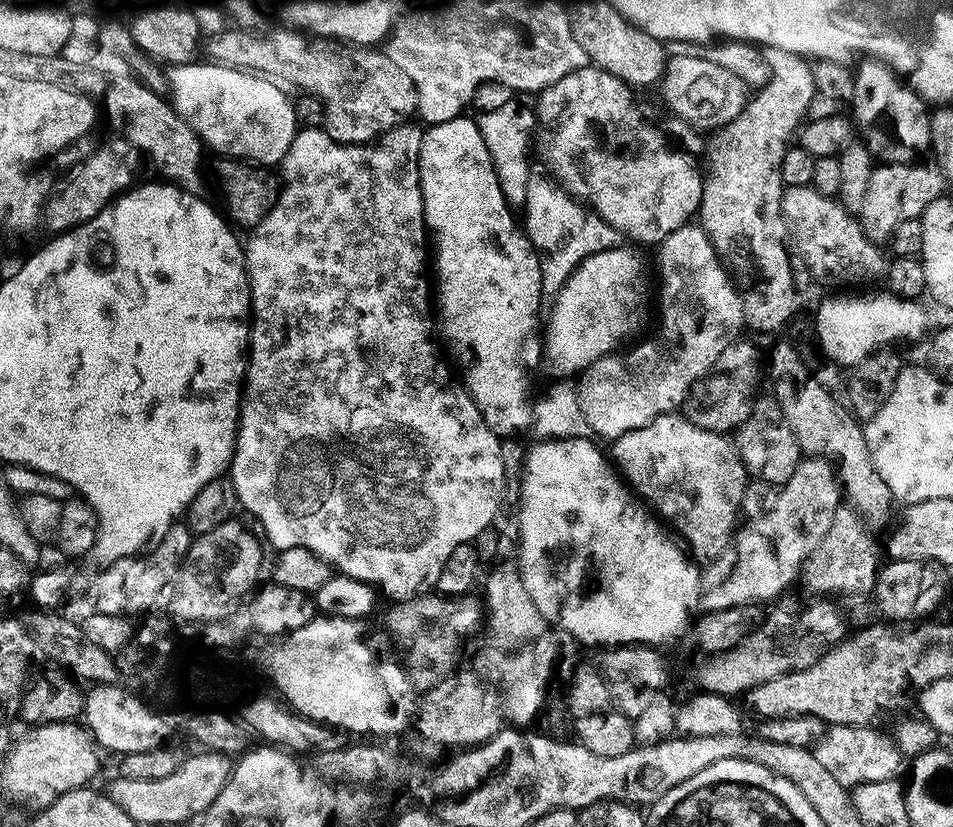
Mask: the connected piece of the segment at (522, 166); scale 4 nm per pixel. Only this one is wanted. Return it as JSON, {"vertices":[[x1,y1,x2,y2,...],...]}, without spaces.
{"vertices":[[513,102,502,106,502,110,483,113,479,117,480,133,492,155,492,161,498,174,498,182,504,191,509,205,513,209,523,209,530,186,534,182,532,176,532,152,534,156,534,133,537,131,537,113,524,104]]}

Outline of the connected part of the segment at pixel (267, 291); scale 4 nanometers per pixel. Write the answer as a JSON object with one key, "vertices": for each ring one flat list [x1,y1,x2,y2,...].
{"vertices":[[409,122,409,123,407,123,407,124,405,124,405,125,404,125,404,127,403,127,403,128,395,128,395,130,393,130,393,132,388,132,388,133,387,133,387,134,385,134,385,135,384,135,384,136,382,136,382,137,380,137,380,139,379,139,379,141,378,141,378,142,377,142,377,143,375,143,375,144,373,144,373,145,371,145,371,146,361,146,361,145,358,145,358,144,339,144,339,143,338,143,338,142,334,142,334,138,330,138,330,137,329,137,329,136,328,136,328,134,327,134,327,131,324,131,324,130,321,130,321,129,320,129,320,132,319,132,319,130,318,130,318,129,316,129,316,128,308,128,308,129,306,129,306,130,305,130,305,132,304,132,304,129,303,129,303,130,300,130,300,131,297,131,297,134,296,134,296,141,295,141,295,142,294,142,294,146,293,146,293,147,292,147,292,148,291,148,291,149,290,149,290,150,289,150,289,152,288,152,288,153,287,153,287,154,286,154,286,158,285,158,285,159,284,159,284,163,283,163,283,165,282,165,282,171,284,171,284,184,283,184,283,180,282,180,282,187,281,187,281,188,280,188,280,196,279,196,279,198,278,198,278,199,276,199,276,205,275,205,275,206,274,206,274,207,272,207,272,212,271,212,271,214,269,214,269,216,267,216,267,217,266,217,266,218,265,218,265,219,264,219,264,221,263,221,263,222,261,222,261,223,260,223,260,224,259,224,259,225,258,225,258,227,256,227,256,228,253,228,253,229,251,229,251,232,250,232,250,235,249,235,249,236,252,236,252,237,250,237,250,238,249,238,249,240,246,240,246,247,245,247,245,248,244,248,244,264,245,264,245,265,246,265,246,266,247,266,247,267,248,267,248,281,249,281,249,282,250,282,250,290,251,290,251,291,252,291,252,314,251,314,251,319,252,319,252,321,251,321,251,324,250,324,250,375,249,375,249,377,248,377,248,379,247,379,247,381,246,381,246,384,247,384,247,388,246,388,246,397,245,397,245,399,244,399,244,407,243,407,243,408,242,408,242,409,241,409,241,418,240,418,240,434,239,434,239,436,237,436,237,438,236,438,236,456,235,456,235,457,234,457,234,458,233,458,233,459,232,459,232,466,231,466,231,469,230,469,230,479,231,479,231,482,232,482,232,484,233,484,233,486,235,486,235,488,236,488,236,492,237,492,237,498,238,498,238,500,239,500,239,507,240,507,240,508,241,508,241,509,243,509,243,511,244,511,244,512,245,512,245,513,248,513,248,514,250,514,250,515,253,515,253,516,254,516,254,518,255,518,255,519,256,519,256,520,257,520,257,522,258,522,258,523,259,523,259,524,260,524,260,526,261,526,261,529,262,529,262,532,263,532,263,535,264,535,264,536,266,536,266,535,268,535,268,540,269,540,269,542,270,542,270,543,272,543,272,544,273,544,273,546,274,546,274,547,276,547,276,550,279,550,279,551,280,551,280,552,285,552,285,551,286,551,286,550,294,550,294,549,295,549,295,548,305,548,305,549,306,549,306,550,310,550,310,551,311,551,311,552,313,552,313,553,314,553,314,554,318,554,318,558,322,558,322,559,323,559,323,560,324,560,324,561,326,561,326,562,327,562,327,564,330,564,330,565,332,565,332,567,333,567,333,569,335,569,335,571,336,571,336,572,337,572,337,573,339,573,339,575,341,575,341,576,348,576,348,577,349,577,349,578,350,578,350,579,351,579,351,580,360,580,360,581,362,581,362,582,363,582,363,583,364,583,364,584,370,584,370,585,372,585,372,586,373,586,373,587,374,587,374,588,376,588,376,589,378,589,378,590,381,590,381,591,382,591,382,592,383,592,383,590,384,590,384,591,386,591,386,592,389,592,389,594,390,594,390,595,392,595,392,596,394,596,394,597,395,597,395,598,394,598,394,600,395,600,395,601,398,601,398,602,407,602,407,601,409,601,409,600,415,600,415,599,417,599,417,598,424,598,424,597,427,597,427,596,428,596,428,595,429,595,429,594,432,594,432,593,435,593,435,592,436,592,436,591,437,591,437,589,439,589,439,587,440,587,440,579,441,579,441,578,442,578,442,570,446,570,446,562,450,562,450,557,452,557,452,555,453,555,453,554,454,554,454,550,458,550,458,546,466,546,466,545,467,545,467,544,475,544,475,543,476,543,476,539,477,539,477,538,478,538,478,536,479,536,479,534,481,534,481,533,482,533,482,531,484,531,484,530,486,530,486,529,487,529,487,528,491,528,491,527,493,527,493,525,495,525,495,524,496,524,496,523,497,523,497,522,496,522,496,521,495,521,495,520,496,520,496,519,498,519,498,518,499,518,499,516,500,516,500,507,502,507,502,506,503,506,503,504,504,504,504,448,503,448,503,446,502,446,502,445,500,445,500,444,503,444,503,443,502,443,502,440,501,440,501,437,498,437,498,436,496,436,496,435,495,435,495,434,494,434,494,430,490,430,490,426,486,426,486,418,482,418,482,414,481,414,481,413,480,413,480,411,479,411,479,410,478,410,478,406,477,406,477,405,476,405,476,403,475,403,475,402,474,402,474,398,473,398,473,397,472,397,472,396,471,396,471,394,469,394,469,392,468,392,468,390,467,390,467,388,465,388,465,387,464,387,464,385,463,385,463,383,461,383,461,381,460,381,460,380,459,380,459,379,457,379,457,377,456,377,456,380,455,380,455,378,454,378,454,377,452,377,452,372,451,372,451,370,450,370,450,369,448,369,448,364,447,364,447,362,446,362,446,361,444,361,444,360,443,360,443,358,442,358,442,357,440,357,440,348,441,348,441,345,440,345,440,344,439,344,439,343,438,343,438,340,437,340,437,344,438,344,438,345,436,345,436,340,435,340,435,338,434,338,434,337,432,337,432,328,433,328,433,332,434,332,434,304,433,304,433,301,432,301,432,304,431,304,431,302,430,302,430,301,428,301,428,280,429,280,429,284,430,284,430,233,429,233,429,231,428,231,428,229,427,229,427,227,426,227,426,221,425,221,425,218,424,218,424,191,423,191,423,190,422,190,422,182,421,182,421,181,420,181,420,155,421,155,421,154,422,154,422,142,423,142,423,141,424,141,424,134,425,134,425,129,424,129,424,128,423,128,423,127,420,127,420,128,415,128,415,126,414,126,414,125,415,125,415,123,412,123,412,122]]}

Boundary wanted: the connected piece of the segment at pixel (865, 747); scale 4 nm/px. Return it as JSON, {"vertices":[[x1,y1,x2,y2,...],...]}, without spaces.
{"vertices":[[850,725,832,726,819,743,815,745,814,753,819,762,822,762,834,778,844,788,855,790,862,784,873,784,874,782,886,782,895,780,901,774,900,760,902,753,896,747,896,741,891,735,883,736,875,732,875,727,852,727]]}

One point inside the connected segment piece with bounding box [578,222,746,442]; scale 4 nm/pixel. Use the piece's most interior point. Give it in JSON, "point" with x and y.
{"point":[701,310]}

